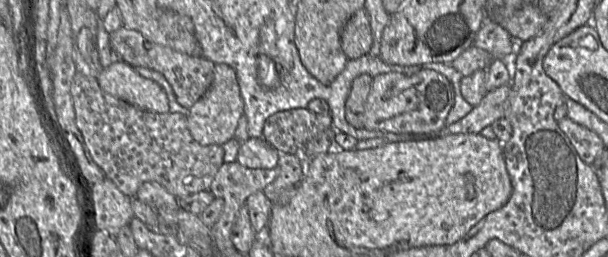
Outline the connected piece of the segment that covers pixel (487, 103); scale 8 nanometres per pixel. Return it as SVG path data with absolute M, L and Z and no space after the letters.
M509 85L487 92L480 103L456 123L445 126L437 133L402 135L400 142L440 138L447 135L480 133L486 126L505 116L509 92Z

